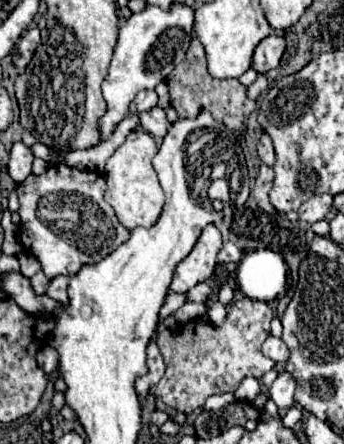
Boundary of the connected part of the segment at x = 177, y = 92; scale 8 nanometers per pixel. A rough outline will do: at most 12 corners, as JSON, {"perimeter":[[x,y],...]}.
{"perimeter":[[201,41],[165,77],[179,117],[245,133],[247,87],[207,71]]}

